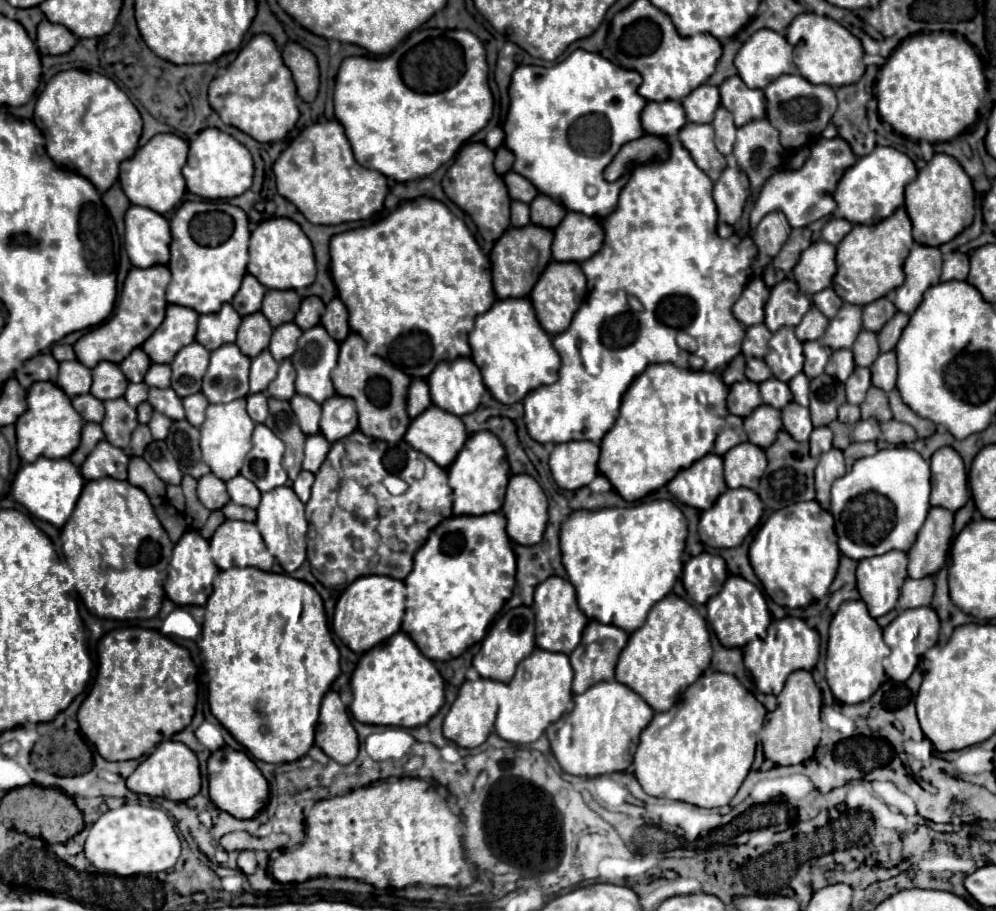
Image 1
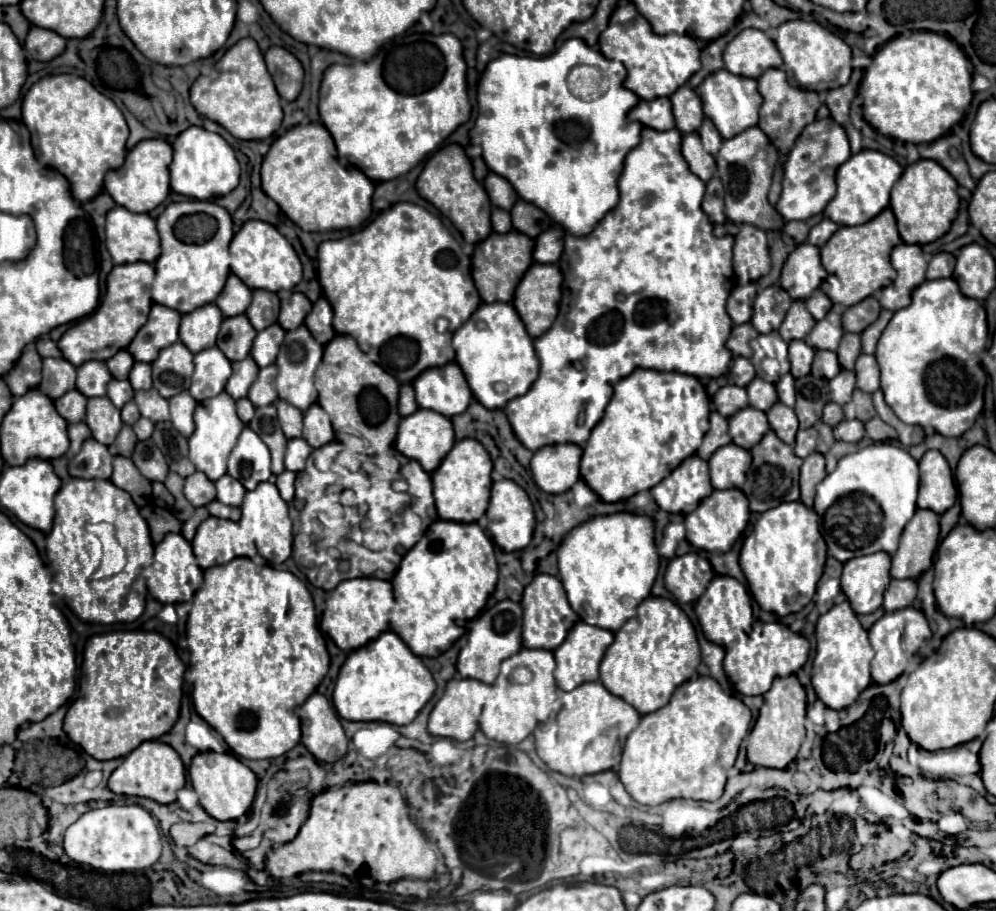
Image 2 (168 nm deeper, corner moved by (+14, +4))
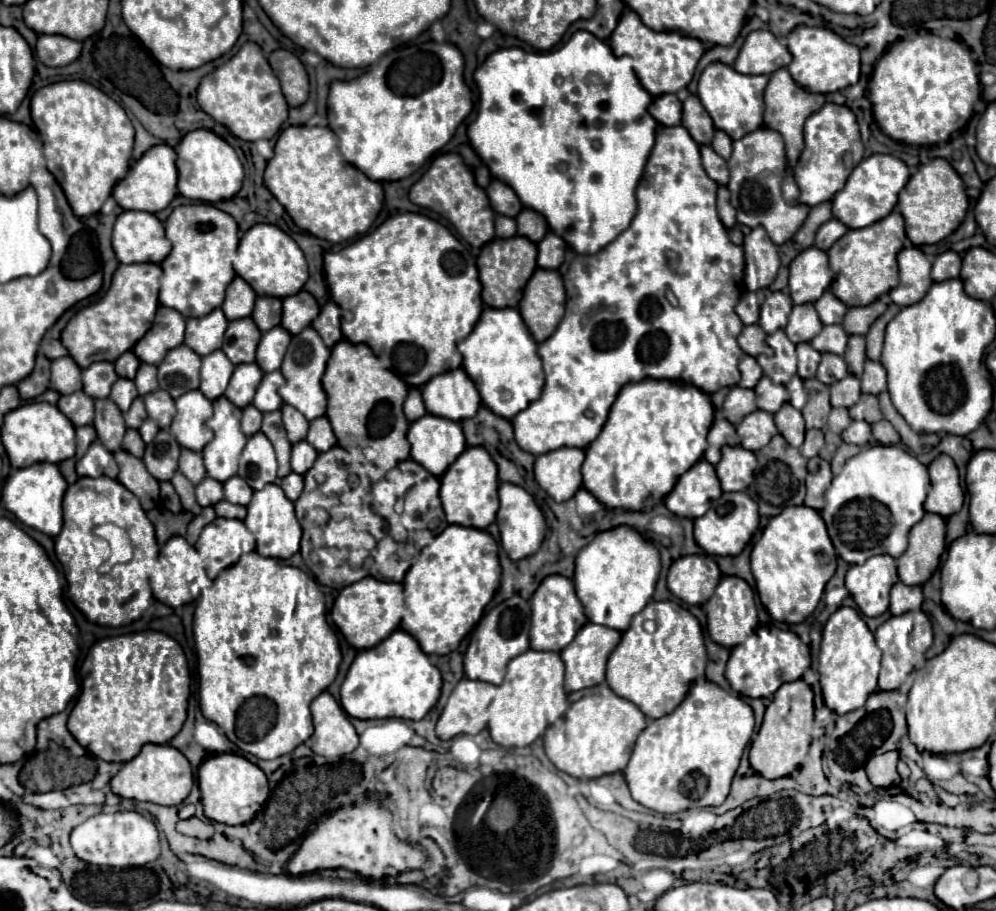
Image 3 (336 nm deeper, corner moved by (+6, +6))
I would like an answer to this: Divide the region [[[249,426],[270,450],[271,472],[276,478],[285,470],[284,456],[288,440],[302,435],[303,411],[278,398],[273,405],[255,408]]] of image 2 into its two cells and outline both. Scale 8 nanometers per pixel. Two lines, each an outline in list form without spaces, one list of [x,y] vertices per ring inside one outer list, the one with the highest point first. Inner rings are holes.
[[[279,398],[273,404],[276,406],[278,420],[285,437],[288,440],[301,437],[303,432],[303,411]]]
[[[273,404],[255,408],[254,418],[250,421],[249,426],[270,450],[271,472],[276,478],[285,470],[284,456],[288,444],[288,438],[285,437],[278,420],[276,406]]]

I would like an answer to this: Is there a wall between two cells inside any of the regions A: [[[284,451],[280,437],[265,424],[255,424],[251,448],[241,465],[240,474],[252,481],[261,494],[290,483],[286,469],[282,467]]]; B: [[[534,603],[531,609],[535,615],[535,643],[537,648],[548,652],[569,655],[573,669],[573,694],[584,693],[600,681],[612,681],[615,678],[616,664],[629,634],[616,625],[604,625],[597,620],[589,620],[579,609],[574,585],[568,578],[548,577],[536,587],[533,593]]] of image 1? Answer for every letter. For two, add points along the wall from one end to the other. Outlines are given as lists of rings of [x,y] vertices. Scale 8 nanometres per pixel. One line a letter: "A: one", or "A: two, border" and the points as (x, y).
A: one
B: two, border (589, 620), (582, 629), (579, 643), (569, 654)

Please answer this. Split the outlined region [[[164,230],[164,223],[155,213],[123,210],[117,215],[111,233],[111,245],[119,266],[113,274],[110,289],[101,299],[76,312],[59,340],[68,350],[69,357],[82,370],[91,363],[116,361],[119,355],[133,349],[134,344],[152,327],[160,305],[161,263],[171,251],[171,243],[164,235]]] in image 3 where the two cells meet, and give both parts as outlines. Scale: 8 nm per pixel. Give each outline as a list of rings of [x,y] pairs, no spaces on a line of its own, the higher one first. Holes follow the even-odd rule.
[[[123,210],[117,215],[111,233],[111,245],[119,264],[161,264],[170,254],[171,243],[164,235],[165,226],[155,213],[138,210]]]
[[[119,264],[113,275],[110,289],[102,298],[76,312],[61,333],[59,341],[82,370],[91,363],[114,362],[119,355],[133,349],[134,344],[152,327],[160,305],[161,264]]]

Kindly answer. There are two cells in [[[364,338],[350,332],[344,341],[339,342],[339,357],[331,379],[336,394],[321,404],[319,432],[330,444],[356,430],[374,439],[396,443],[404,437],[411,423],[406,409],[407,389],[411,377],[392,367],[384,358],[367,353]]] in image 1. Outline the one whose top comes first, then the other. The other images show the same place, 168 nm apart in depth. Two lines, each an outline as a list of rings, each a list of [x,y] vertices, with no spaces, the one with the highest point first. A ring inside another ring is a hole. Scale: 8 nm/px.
[[[350,332],[344,341],[339,342],[339,357],[331,379],[336,394],[351,397],[358,413],[358,430],[362,434],[387,443],[396,443],[404,437],[411,423],[406,409],[407,389],[411,377],[392,367],[384,358],[367,353],[364,338]]]
[[[334,394],[321,404],[319,432],[328,439],[330,444],[340,441],[343,437],[358,430],[358,413],[355,401],[351,397]]]

